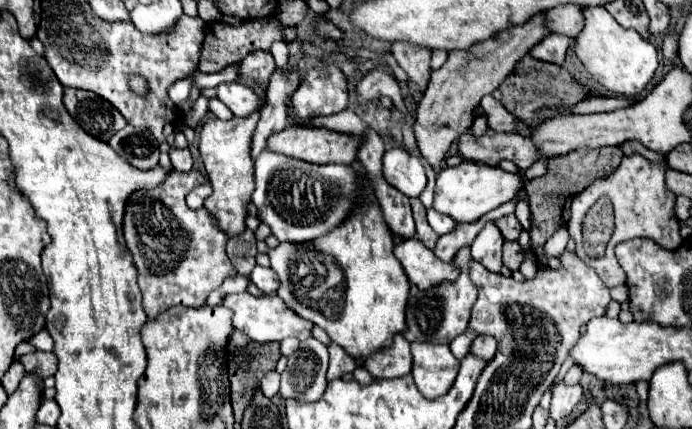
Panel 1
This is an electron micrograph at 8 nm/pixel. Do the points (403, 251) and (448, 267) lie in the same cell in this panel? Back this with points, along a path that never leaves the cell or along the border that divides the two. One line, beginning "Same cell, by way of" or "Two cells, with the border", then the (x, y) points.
Same cell, by way of (434, 269)

